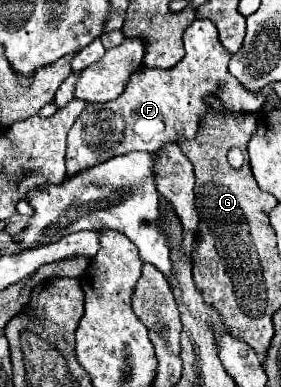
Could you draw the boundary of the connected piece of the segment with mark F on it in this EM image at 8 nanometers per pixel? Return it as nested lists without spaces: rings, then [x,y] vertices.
[[[195,19],[185,35],[185,57],[181,63],[177,63],[173,69],[159,71],[159,69],[143,69],[137,71],[131,77],[131,83],[127,83],[123,95],[119,95],[115,101],[107,103],[89,103],[83,115],[75,121],[75,125],[69,131],[67,137],[67,175],[77,175],[89,167],[95,167],[111,157],[131,153],[131,151],[147,151],[147,153],[157,153],[163,149],[165,143],[177,143],[179,139],[195,139],[201,119],[211,111],[207,97],[213,95],[221,101],[221,111],[231,111],[231,113],[257,113],[263,107],[263,97],[259,91],[249,91],[245,85],[241,85],[227,69],[231,61],[231,53],[221,45],[219,41],[219,31],[209,19]]]

